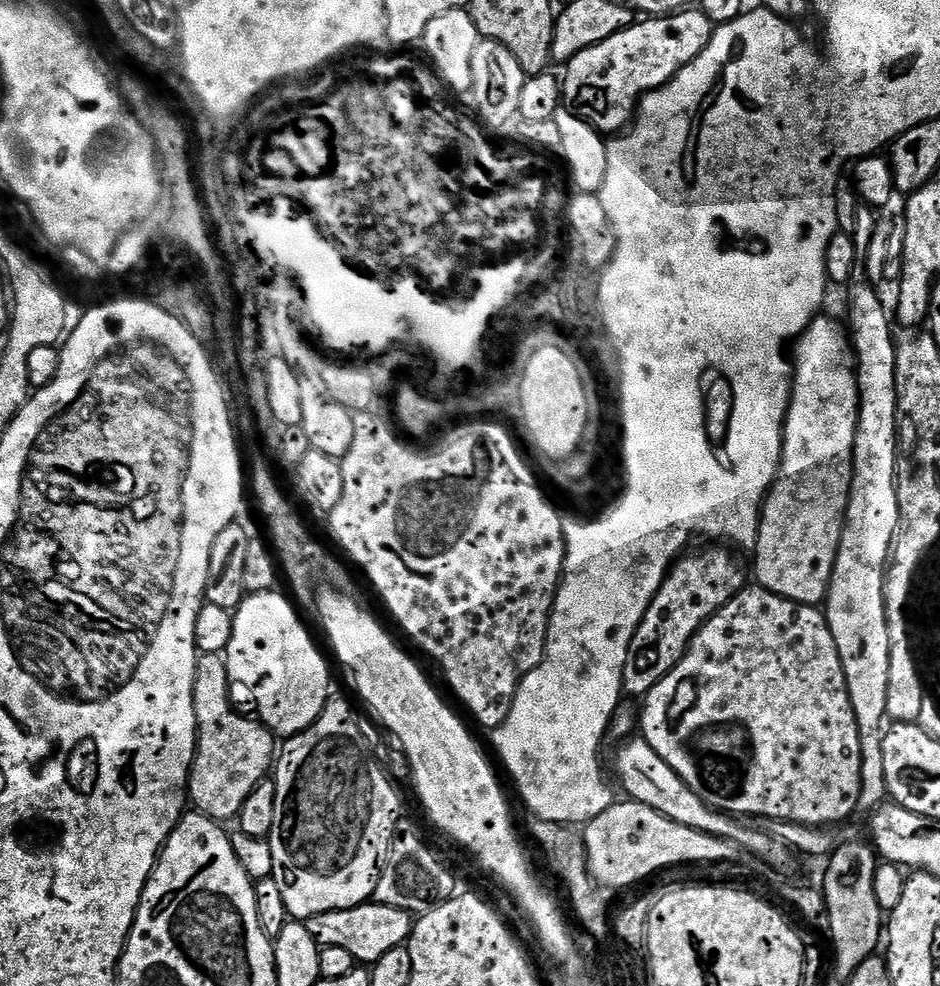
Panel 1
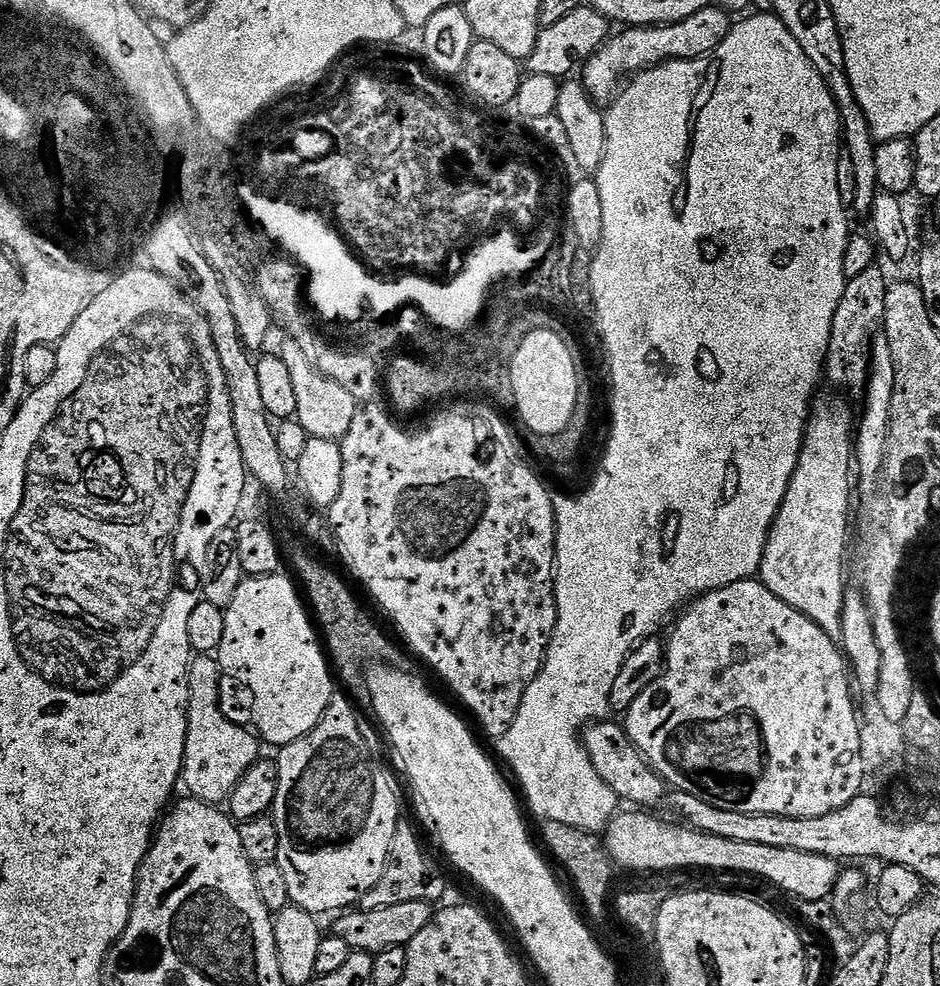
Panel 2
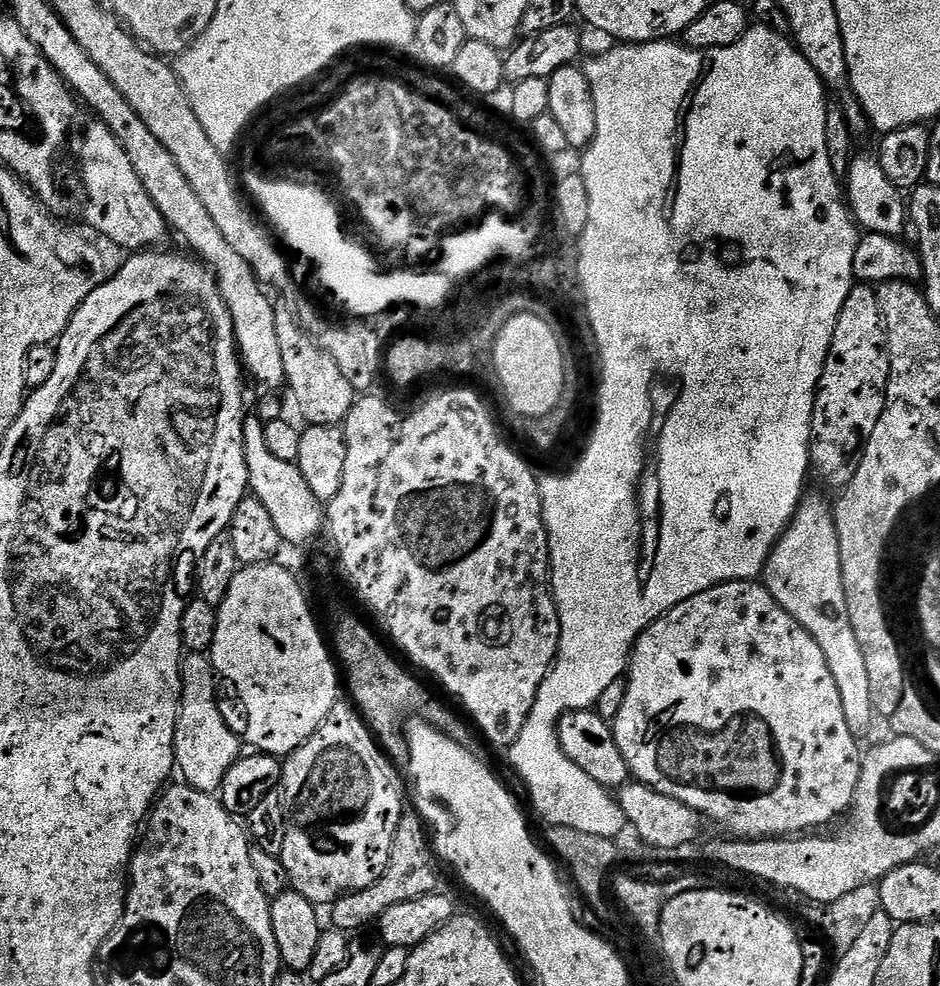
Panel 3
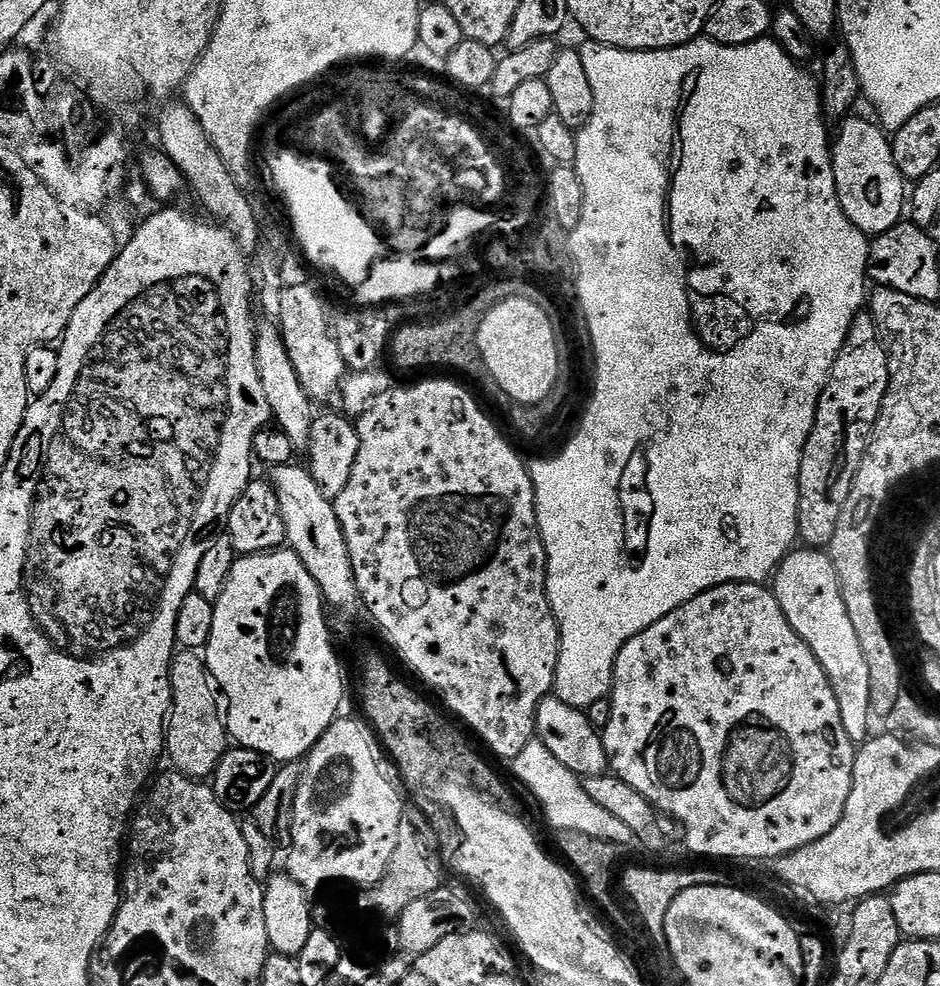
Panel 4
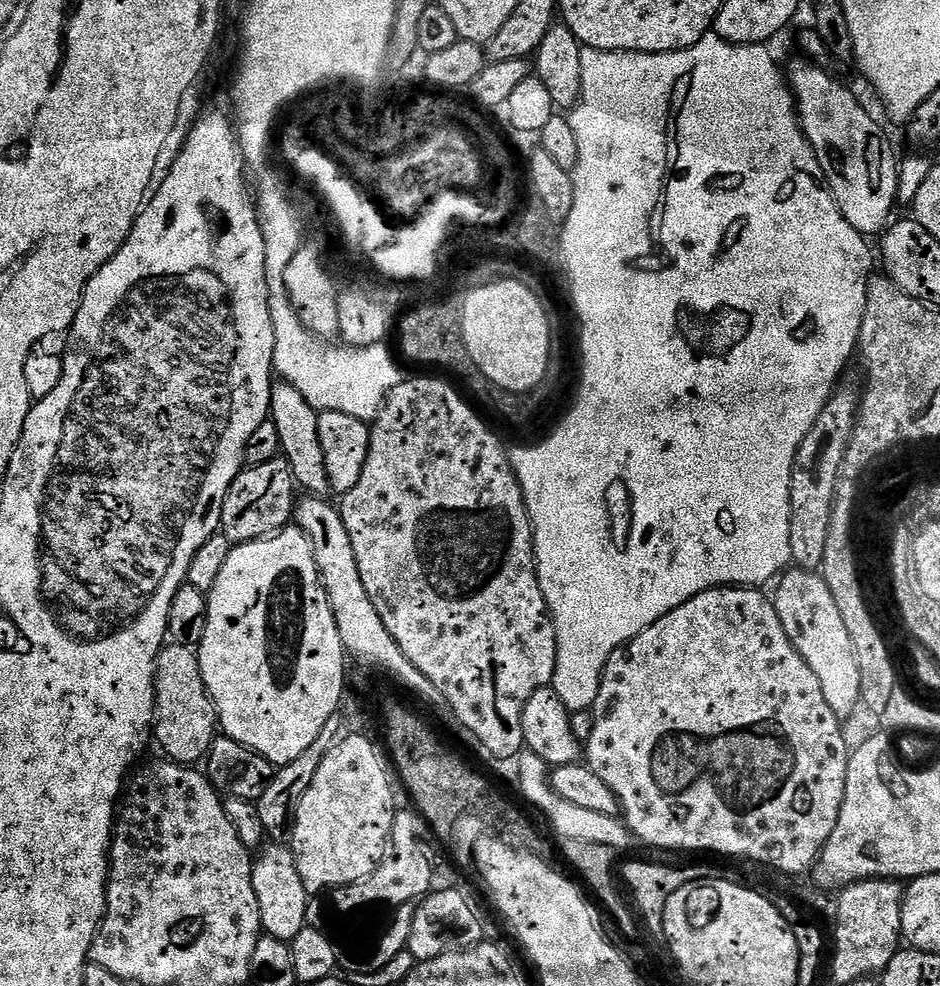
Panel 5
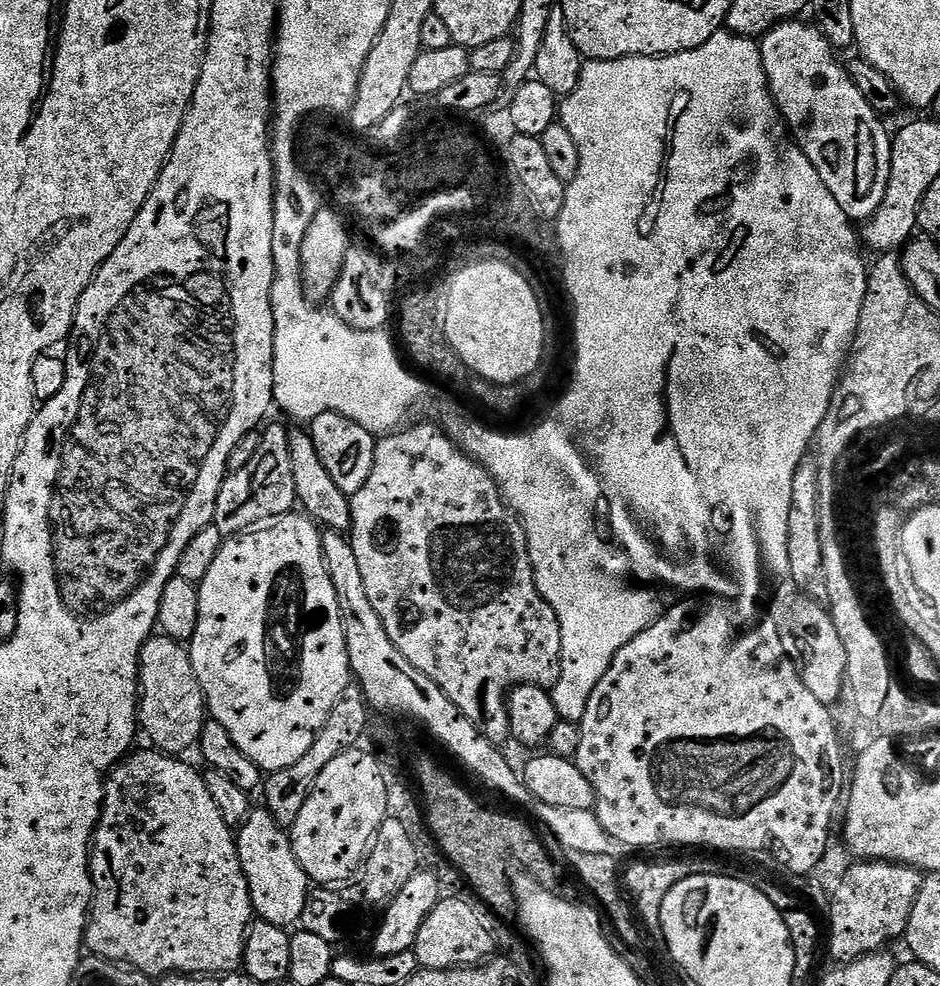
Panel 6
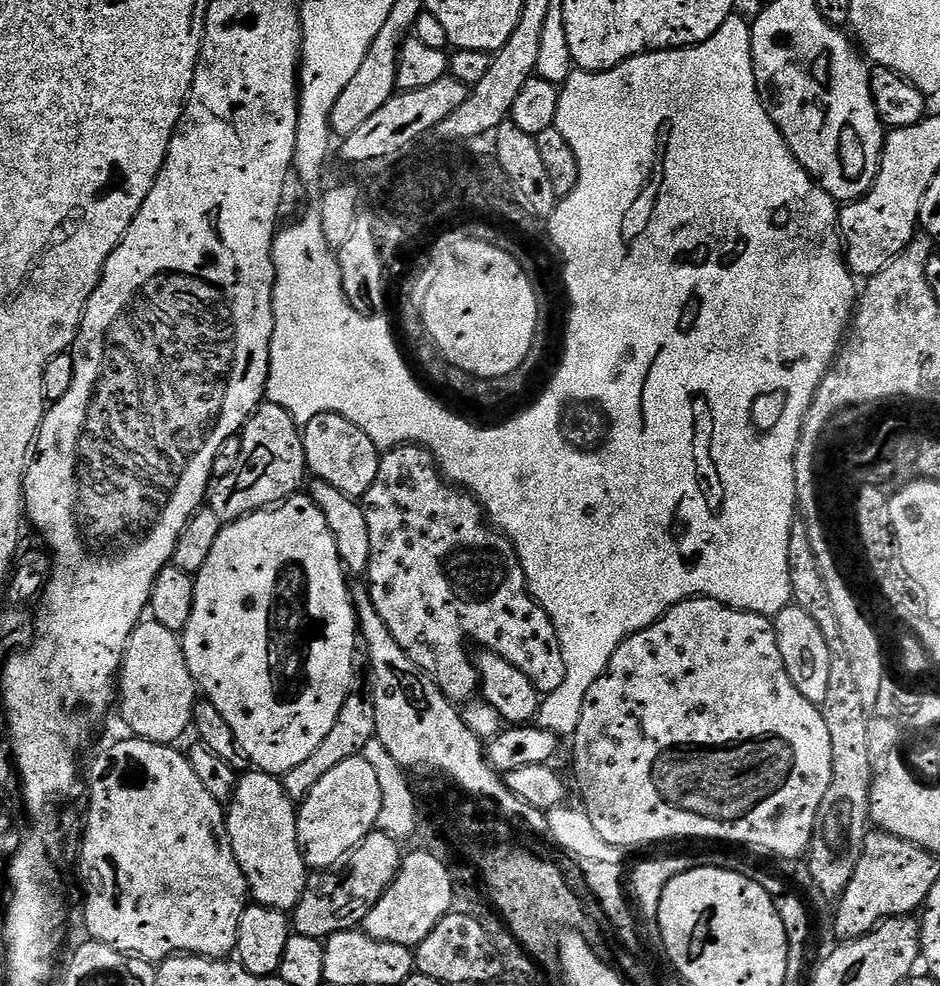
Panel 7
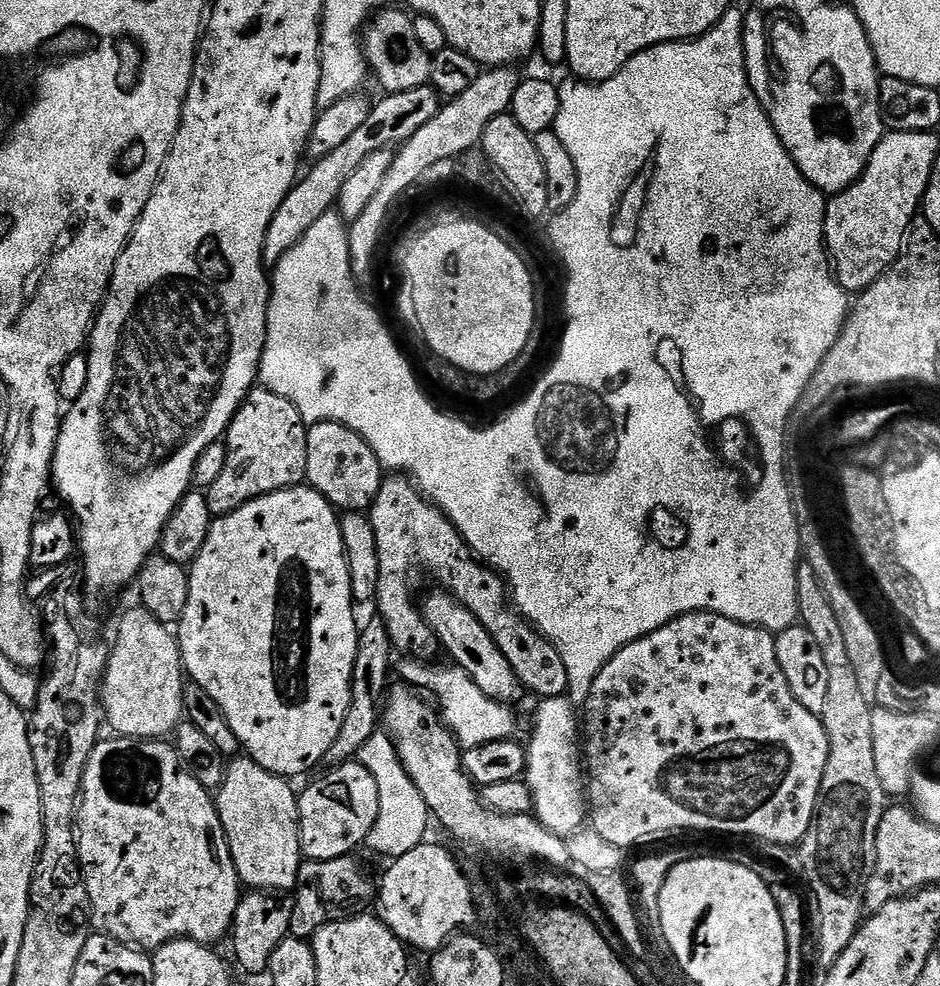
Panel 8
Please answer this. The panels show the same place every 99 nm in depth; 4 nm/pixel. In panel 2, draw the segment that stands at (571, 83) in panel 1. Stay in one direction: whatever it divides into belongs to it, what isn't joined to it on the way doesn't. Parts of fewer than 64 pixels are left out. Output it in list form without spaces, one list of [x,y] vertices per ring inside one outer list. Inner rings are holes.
[[[719,6],[698,10],[698,14],[694,14],[685,20],[679,20],[676,24],[658,24],[650,28],[625,27],[623,30],[620,30],[617,36],[615,33],[615,35],[605,43],[604,47],[598,49],[597,52],[588,59],[588,63],[583,65],[583,86],[588,92],[589,98],[596,101],[597,105],[607,105],[609,101],[617,95],[622,81],[635,73],[643,72],[644,69],[652,67],[654,64],[663,64],[665,60],[694,60],[707,57],[709,54],[715,52],[716,47],[726,38],[729,27],[729,13],[725,12],[724,9]]]

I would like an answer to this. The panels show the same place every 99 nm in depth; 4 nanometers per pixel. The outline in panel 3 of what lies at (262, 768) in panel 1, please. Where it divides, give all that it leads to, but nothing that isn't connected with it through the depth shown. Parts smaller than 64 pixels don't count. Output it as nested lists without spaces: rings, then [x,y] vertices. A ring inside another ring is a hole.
[[[188,654],[183,657],[180,677],[184,689],[180,695],[180,713],[174,734],[174,754],[176,768],[182,775],[183,783],[199,792],[215,793],[220,783],[226,778],[226,770],[242,755],[242,740],[232,733],[230,725],[220,713],[220,704],[216,701],[216,680],[218,673],[212,666],[211,659],[204,654]]]

